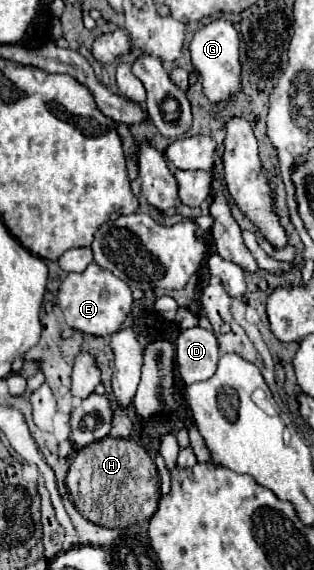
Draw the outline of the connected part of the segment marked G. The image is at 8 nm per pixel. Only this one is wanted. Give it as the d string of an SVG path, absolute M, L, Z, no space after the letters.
M215 19L195 31L191 43L191 61L195 71L201 75L203 93L211 105L219 105L229 101L233 95L241 91L241 63L239 63L239 33L233 23L227 19Z

